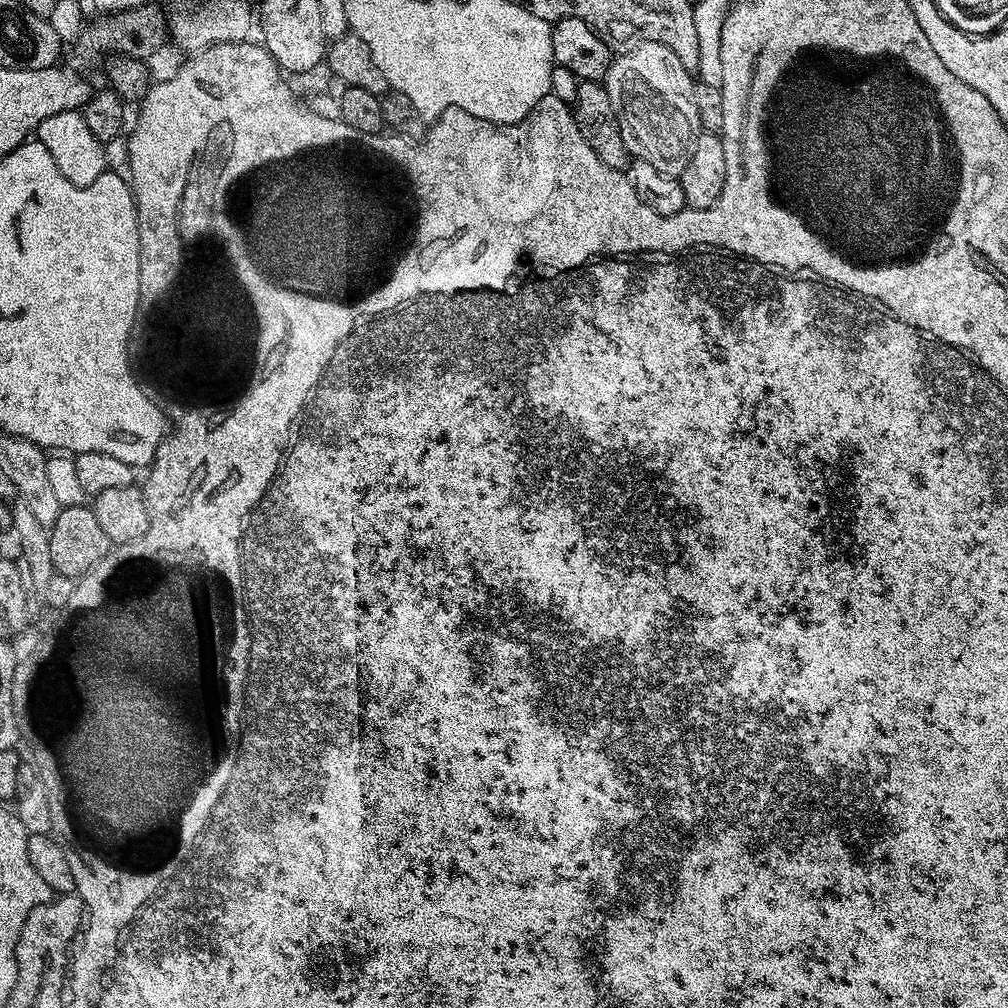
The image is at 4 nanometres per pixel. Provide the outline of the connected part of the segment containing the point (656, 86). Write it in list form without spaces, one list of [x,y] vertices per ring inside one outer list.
[[[642,42],[641,44],[633,44],[620,57],[613,59],[608,65],[608,71],[602,77],[602,83],[605,90],[610,94],[610,106],[614,106],[614,114],[618,118],[621,128],[624,129],[624,135],[628,141],[629,157],[645,160],[650,162],[650,166],[654,166],[654,170],[658,170],[667,176],[679,177],[682,170],[686,170],[686,162],[690,162],[690,154],[694,154],[694,146],[698,146],[698,138],[701,134],[701,125],[699,120],[698,105],[695,102],[695,86],[697,81],[694,79],[693,73],[686,70],[686,66],[682,66],[682,61],[678,59],[678,54],[674,54],[674,50],[670,50],[670,46],[662,46],[658,42]]]

